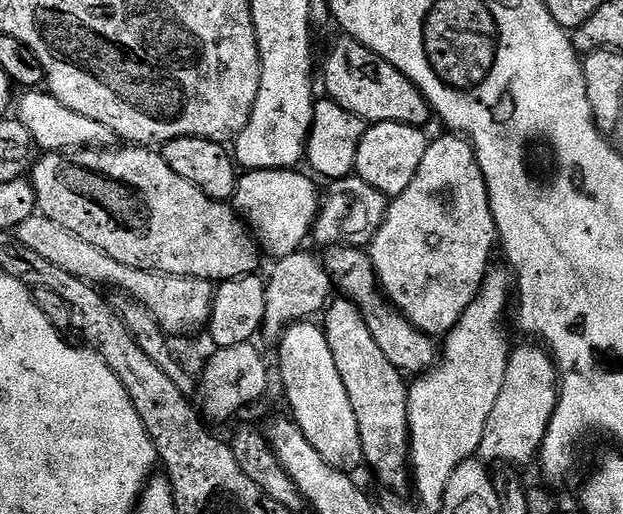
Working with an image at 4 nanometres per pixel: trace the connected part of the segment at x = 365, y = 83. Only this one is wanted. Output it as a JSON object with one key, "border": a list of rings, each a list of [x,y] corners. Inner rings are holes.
{"border":[[[343,35],[341,39],[335,42],[326,60],[325,95],[329,99],[343,104],[360,119],[376,124],[400,122],[426,126],[432,120],[429,101],[403,72],[396,70],[384,57],[377,56],[372,49],[364,47],[350,36]]]}

